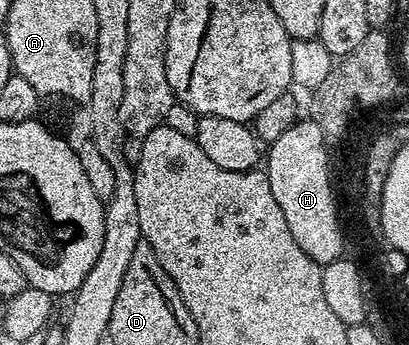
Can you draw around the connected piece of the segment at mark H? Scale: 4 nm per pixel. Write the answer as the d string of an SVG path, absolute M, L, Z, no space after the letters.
M303 120L287 128L279 140L268 143L267 173L271 184L271 196L275 196L279 208L283 208L283 216L287 219L287 228L291 228L291 236L295 236L295 244L311 256L311 260L319 263L334 262L337 259L337 246L342 245L341 238L337 238L337 222L333 222L333 202L329 202L329 182L323 176L323 152L321 151L321 134L316 128L308 128Z

